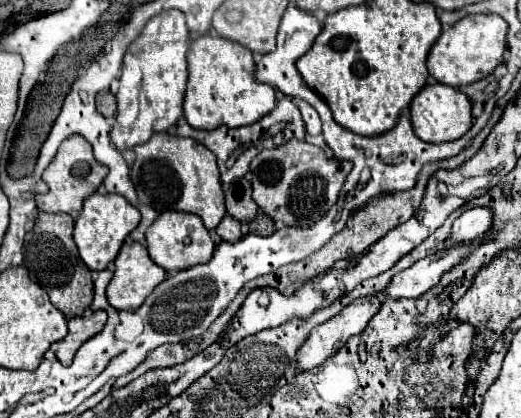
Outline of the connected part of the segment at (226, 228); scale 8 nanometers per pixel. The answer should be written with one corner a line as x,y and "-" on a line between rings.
225,215
215,231
223,241
229,241
229,243
241,239
241,223
237,219
231,219
231,215

